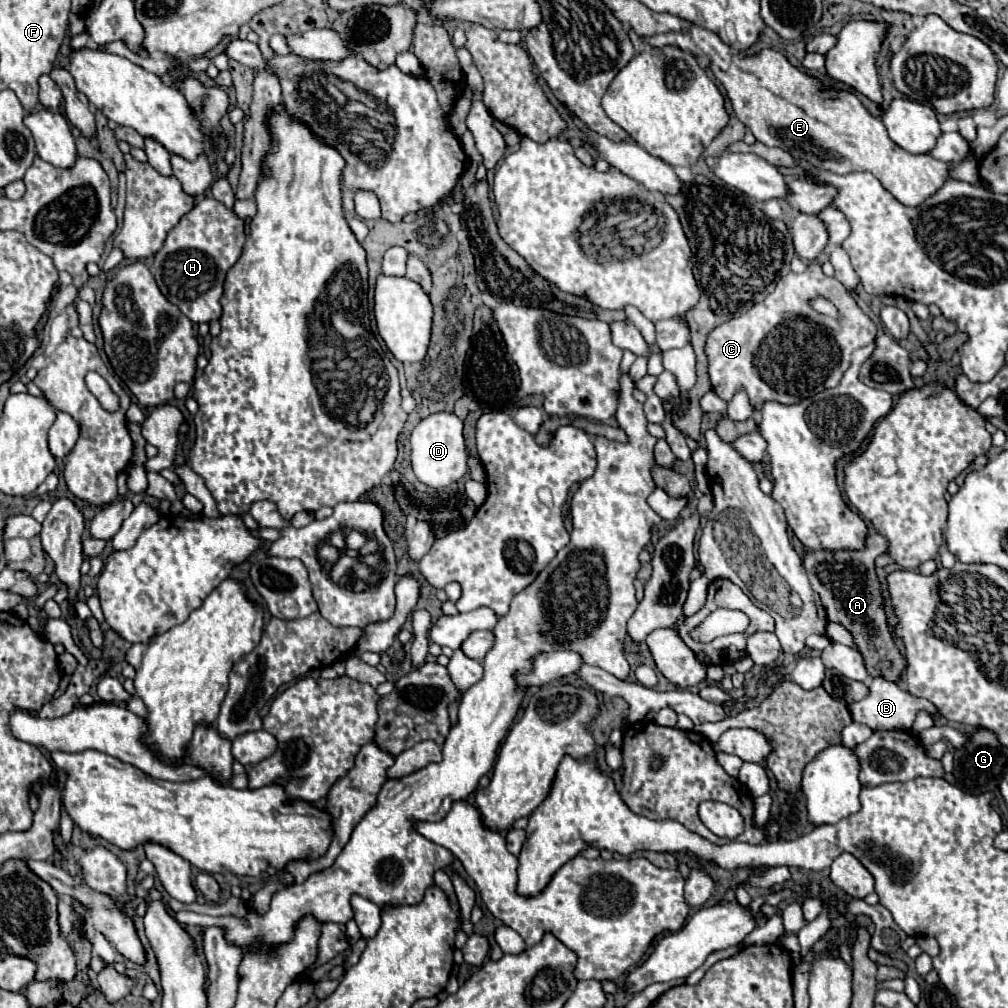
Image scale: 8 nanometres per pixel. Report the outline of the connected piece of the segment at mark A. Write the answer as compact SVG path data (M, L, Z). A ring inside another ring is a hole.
M869 529L865 551L807 553L803 559L803 565L807 569L811 587L821 597L821 603L827 611L829 621L837 621L853 633L855 643L857 643L859 651L863 653L863 661L865 661L869 675L871 677L883 675L889 681L897 681L903 673L905 661L899 653L893 633L887 627L885 611L881 609L881 591L879 591L875 567L873 567L873 561L881 553L887 553L887 539L879 533L875 533L875 529Z

